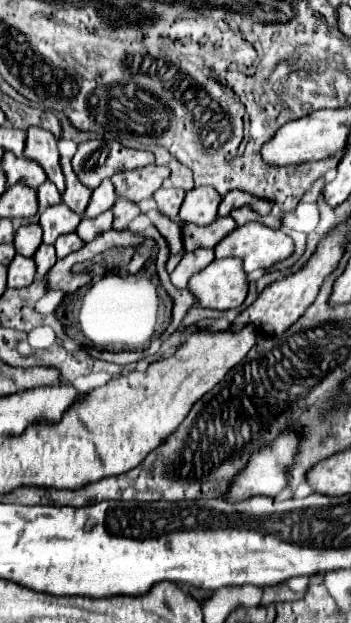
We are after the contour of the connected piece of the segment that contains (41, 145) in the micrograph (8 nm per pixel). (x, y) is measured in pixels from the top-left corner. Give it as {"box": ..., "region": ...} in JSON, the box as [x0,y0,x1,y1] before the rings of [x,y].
{"box":[24,127,64,191],"region":[[[28,127],[26,129],[26,147],[24,157],[40,163],[48,175],[48,179],[58,187],[58,191],[64,191],[64,173],[60,169],[60,155],[56,147],[56,137],[42,129],[42,127]]]}

